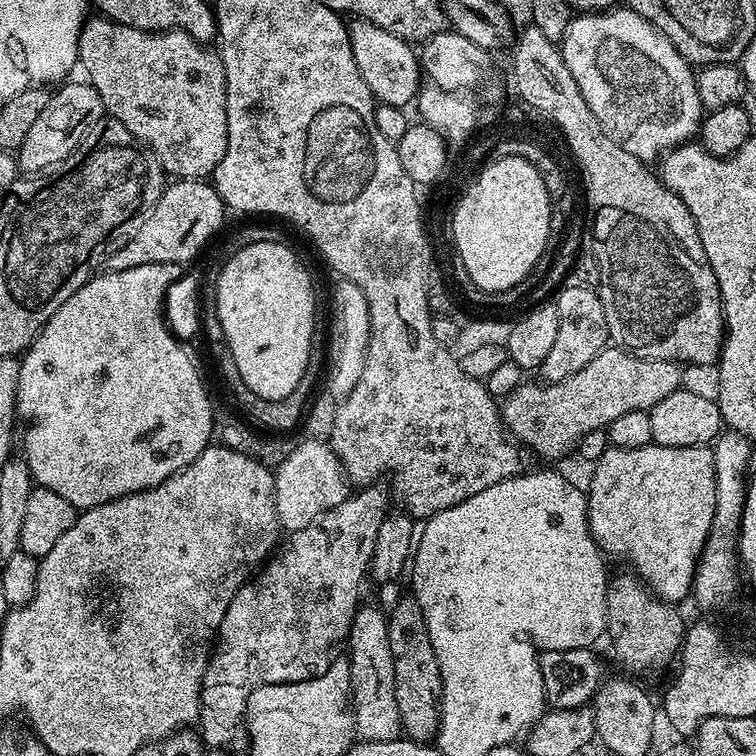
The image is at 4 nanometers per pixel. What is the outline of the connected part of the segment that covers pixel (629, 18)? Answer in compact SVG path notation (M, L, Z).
M617 6L602 12L573 15L558 47L566 66L570 66L570 74L574 74L574 82L578 82L578 90L582 90L582 98L586 98L586 106L594 110L594 118L598 118L606 134L618 142L626 154L652 162L678 145L689 143L699 133L702 109L693 65L672 45L670 38L663 36L631 7Z

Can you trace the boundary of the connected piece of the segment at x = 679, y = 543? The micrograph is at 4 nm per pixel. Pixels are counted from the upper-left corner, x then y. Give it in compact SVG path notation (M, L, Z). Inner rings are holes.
M653 443L637 448L609 446L593 468L592 481L586 484L588 525L600 551L629 560L631 571L663 601L689 599L696 582L696 566L714 522L716 479L711 447L664 448Z

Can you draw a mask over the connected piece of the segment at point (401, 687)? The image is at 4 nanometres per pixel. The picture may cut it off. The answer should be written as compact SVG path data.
M405 594L387 617L390 654L394 654L394 698L398 698L403 735L409 740L435 741L436 731L440 728L442 674L438 670L438 658L430 642L430 630L426 626L422 606L418 606L415 596Z

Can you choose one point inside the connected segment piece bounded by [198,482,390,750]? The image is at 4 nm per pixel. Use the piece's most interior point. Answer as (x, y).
(279, 628)

